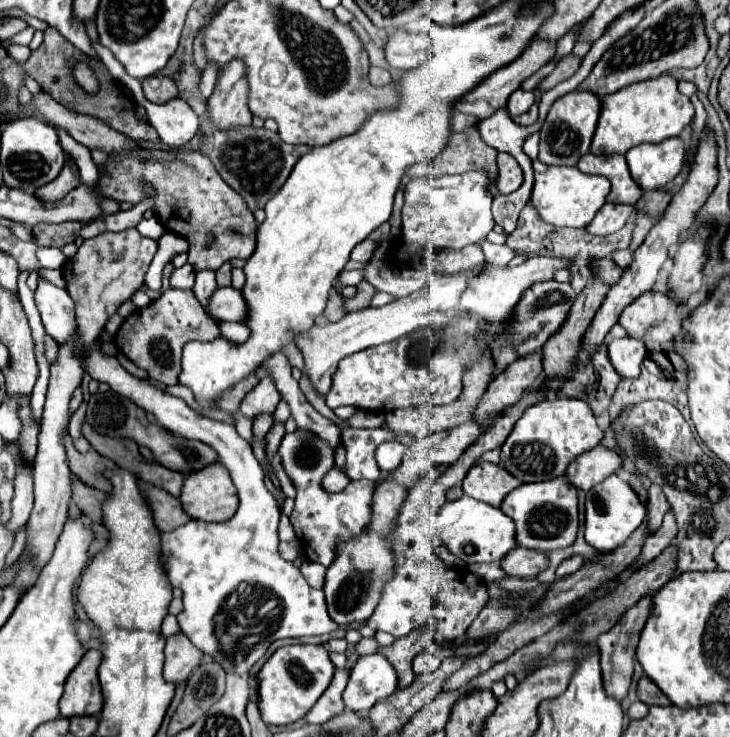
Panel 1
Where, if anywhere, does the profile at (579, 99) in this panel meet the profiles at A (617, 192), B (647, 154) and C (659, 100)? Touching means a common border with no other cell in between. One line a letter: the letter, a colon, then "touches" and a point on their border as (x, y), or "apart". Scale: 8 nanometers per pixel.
A: touches (581, 157)
B: apart
C: touches (595, 126)

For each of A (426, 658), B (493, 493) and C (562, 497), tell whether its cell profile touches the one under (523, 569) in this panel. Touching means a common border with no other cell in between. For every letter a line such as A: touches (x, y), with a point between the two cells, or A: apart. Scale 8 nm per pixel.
A: apart
B: apart
C: touches (532, 548)

